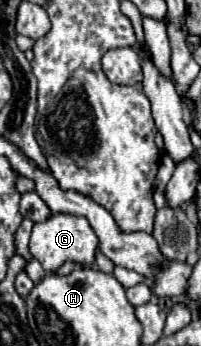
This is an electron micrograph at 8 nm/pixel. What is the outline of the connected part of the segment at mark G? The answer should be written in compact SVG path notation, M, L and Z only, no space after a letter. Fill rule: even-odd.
M58 212L58 214L52 214L48 220L34 224L32 228L30 254L42 264L46 272L58 270L66 260L74 260L76 264L82 264L82 266L92 266L96 250L98 250L98 238L94 236L94 230L90 228L84 216Z

